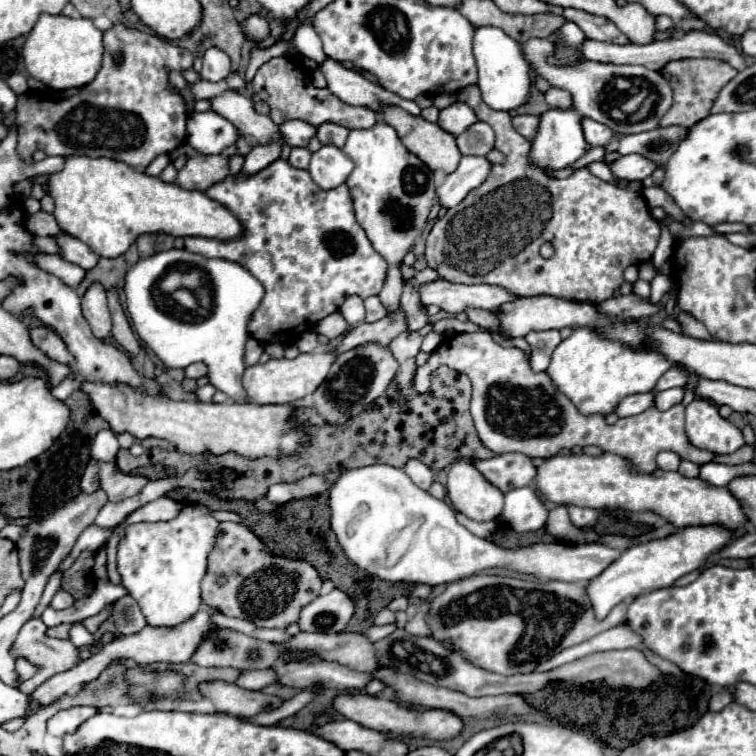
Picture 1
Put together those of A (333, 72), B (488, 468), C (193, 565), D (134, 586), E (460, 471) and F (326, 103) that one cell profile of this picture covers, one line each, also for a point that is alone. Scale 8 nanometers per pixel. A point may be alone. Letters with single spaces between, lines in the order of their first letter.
A
B
C D
E
F

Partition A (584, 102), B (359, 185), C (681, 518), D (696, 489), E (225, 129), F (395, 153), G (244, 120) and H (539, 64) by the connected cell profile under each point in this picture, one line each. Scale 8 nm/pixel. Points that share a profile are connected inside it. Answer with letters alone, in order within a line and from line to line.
A H
B F
C D
E
G

